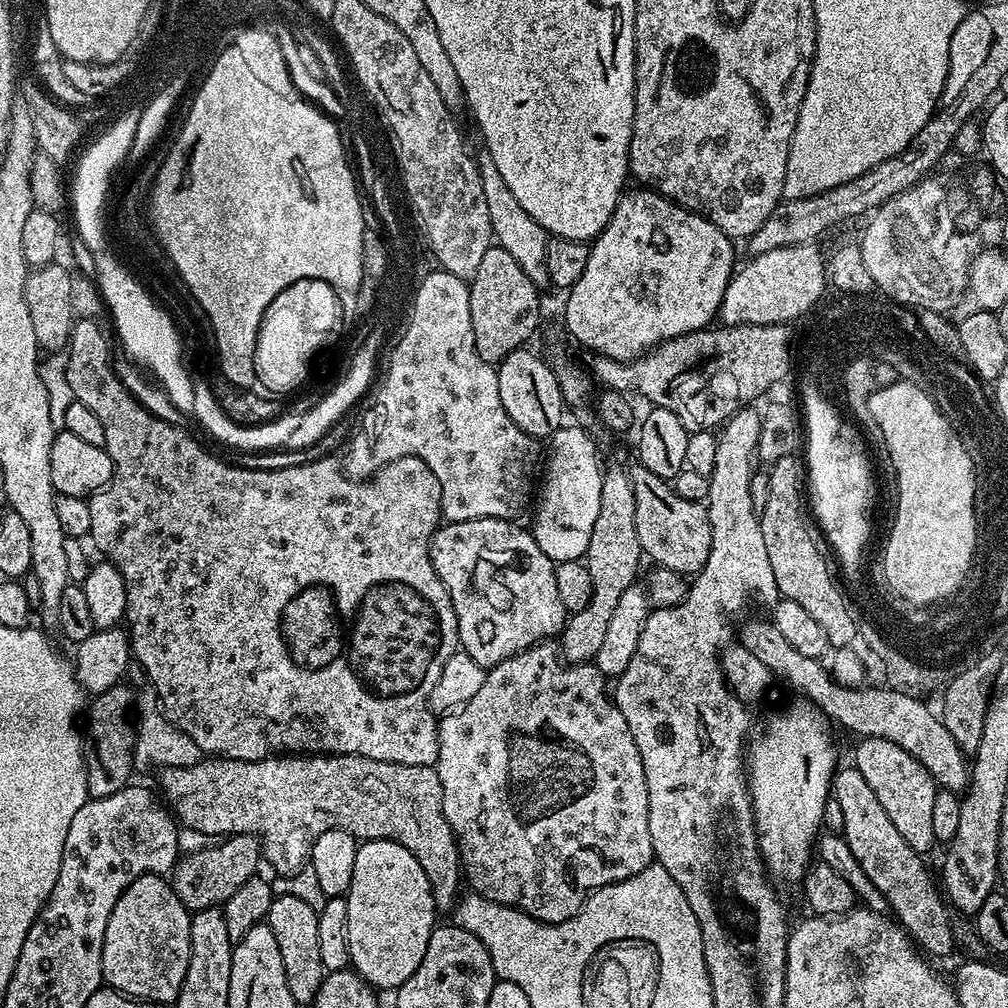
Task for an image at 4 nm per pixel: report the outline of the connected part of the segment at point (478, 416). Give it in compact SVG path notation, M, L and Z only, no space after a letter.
M454 274L431 276L423 284L419 300L415 302L415 319L407 319L403 325L404 333L392 352L392 361L376 392L376 401L369 406L360 429L357 432L355 429L349 439L342 467L353 480L368 480L398 458L417 456L434 470L442 486L440 514L447 523L457 524L487 516L515 521L516 515L528 503L533 503L538 469L542 464L542 444L537 437L521 430L502 406L496 368L480 357L474 342L469 287L469 281Z

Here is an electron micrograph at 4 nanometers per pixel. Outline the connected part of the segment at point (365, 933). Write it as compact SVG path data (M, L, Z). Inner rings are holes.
M366 840L360 844L358 858L354 858L354 878L350 878L346 897L346 922L348 923L348 959L360 977L377 990L395 990L418 970L422 954L426 954L426 942L430 942L432 929L437 927L438 909L426 870L418 866L418 858L398 846L393 840Z

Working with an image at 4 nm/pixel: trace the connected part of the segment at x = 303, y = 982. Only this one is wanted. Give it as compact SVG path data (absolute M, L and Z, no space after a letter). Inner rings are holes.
M277 895L269 907L266 922L274 930L278 950L282 950L282 970L294 1002L298 1006L311 1005L326 975L322 954L318 954L318 914L299 898Z

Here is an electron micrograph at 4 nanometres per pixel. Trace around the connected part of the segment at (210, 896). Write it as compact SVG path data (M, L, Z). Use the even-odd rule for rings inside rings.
M232 836L223 842L216 842L211 846L205 846L196 852L181 855L177 859L175 868L170 873L170 883L178 894L178 898L188 907L189 913L201 912L207 908L223 906L231 895L248 879L255 877L258 870L256 867L262 864L262 853L260 851L260 841L254 836Z

